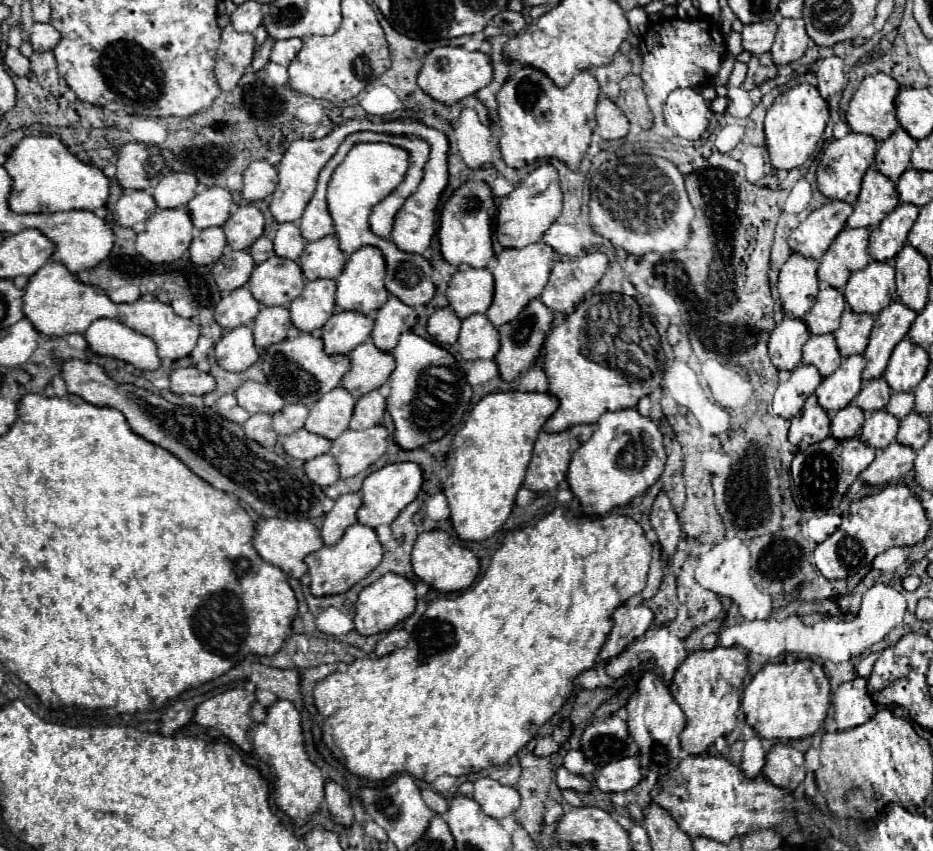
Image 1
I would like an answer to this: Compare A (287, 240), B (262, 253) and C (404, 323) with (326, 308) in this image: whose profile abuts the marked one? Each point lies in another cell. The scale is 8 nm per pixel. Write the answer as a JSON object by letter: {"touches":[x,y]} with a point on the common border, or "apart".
{"A":"apart","B":"apart","C":"apart"}

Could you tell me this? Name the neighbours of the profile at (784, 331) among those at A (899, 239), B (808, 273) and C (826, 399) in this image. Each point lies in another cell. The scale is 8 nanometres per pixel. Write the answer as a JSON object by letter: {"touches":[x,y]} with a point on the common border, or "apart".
{"A":"apart","B":{"touches":[794,316]},"C":"apart"}

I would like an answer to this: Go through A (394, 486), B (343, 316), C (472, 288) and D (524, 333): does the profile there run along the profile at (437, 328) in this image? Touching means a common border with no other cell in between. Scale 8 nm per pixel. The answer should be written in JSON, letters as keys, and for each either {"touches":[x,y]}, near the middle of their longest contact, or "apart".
{"A":"apart","B":"apart","C":{"touches":[454,311]},"D":"apart"}

